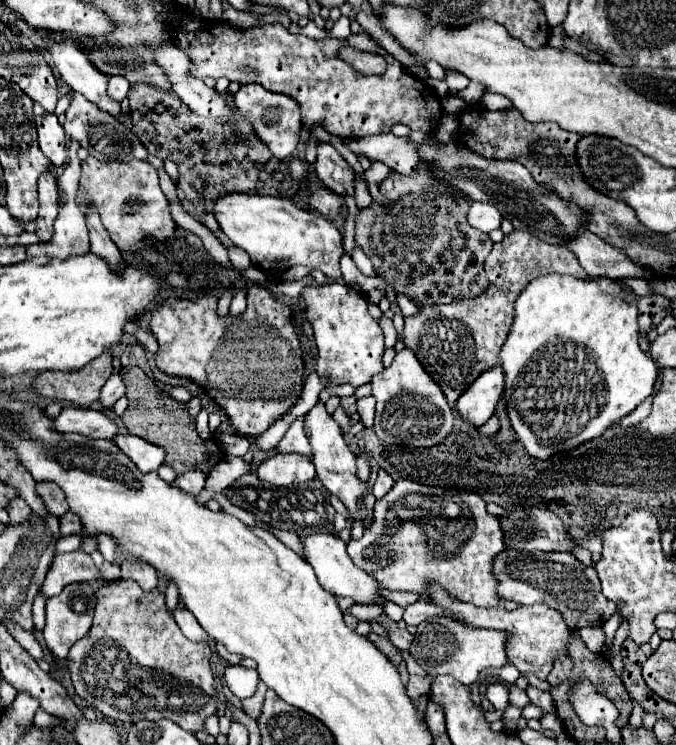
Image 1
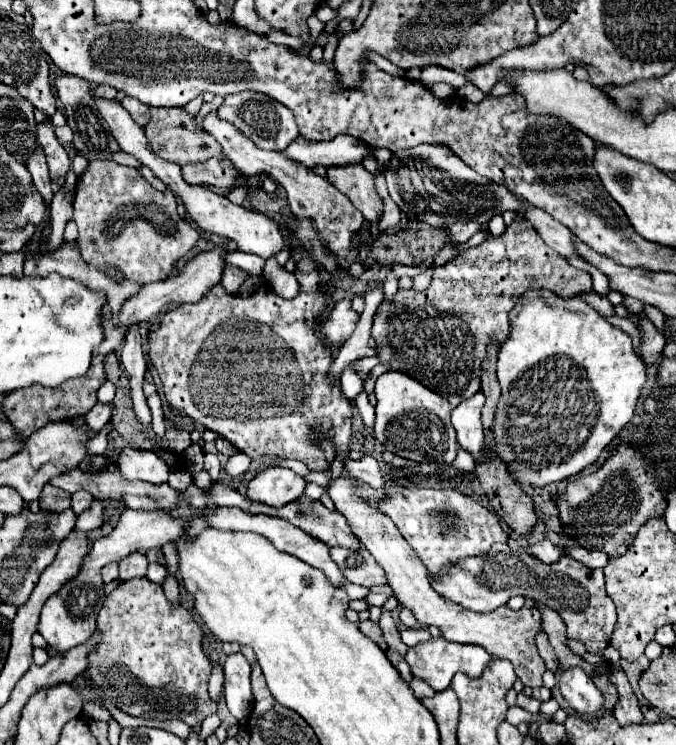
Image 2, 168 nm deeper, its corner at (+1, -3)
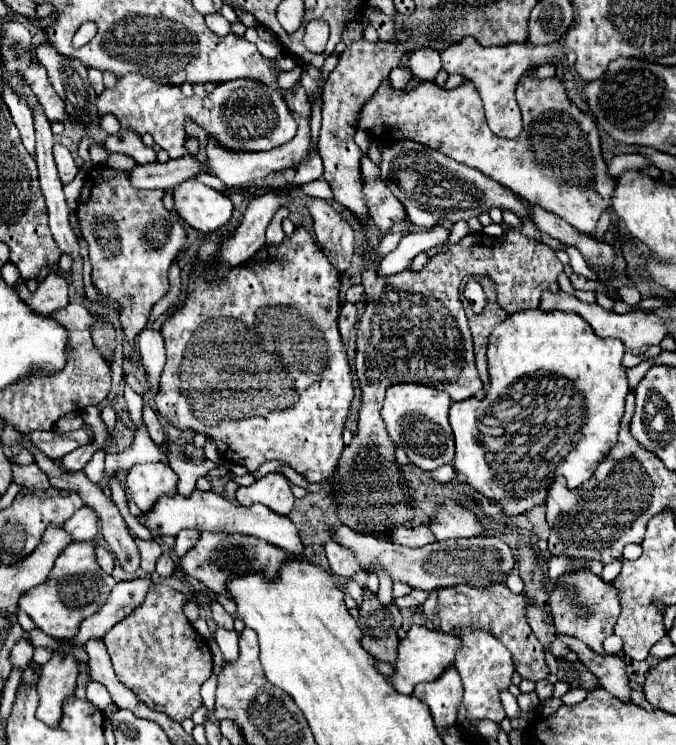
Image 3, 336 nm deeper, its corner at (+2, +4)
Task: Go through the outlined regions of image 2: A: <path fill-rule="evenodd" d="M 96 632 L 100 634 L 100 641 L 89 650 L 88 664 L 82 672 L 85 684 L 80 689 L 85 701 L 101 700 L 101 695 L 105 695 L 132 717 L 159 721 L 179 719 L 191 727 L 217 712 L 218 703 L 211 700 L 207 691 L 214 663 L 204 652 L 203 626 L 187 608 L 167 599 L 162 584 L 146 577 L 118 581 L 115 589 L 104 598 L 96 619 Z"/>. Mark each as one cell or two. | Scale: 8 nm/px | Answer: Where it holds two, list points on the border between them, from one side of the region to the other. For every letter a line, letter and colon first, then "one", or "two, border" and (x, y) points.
A: one

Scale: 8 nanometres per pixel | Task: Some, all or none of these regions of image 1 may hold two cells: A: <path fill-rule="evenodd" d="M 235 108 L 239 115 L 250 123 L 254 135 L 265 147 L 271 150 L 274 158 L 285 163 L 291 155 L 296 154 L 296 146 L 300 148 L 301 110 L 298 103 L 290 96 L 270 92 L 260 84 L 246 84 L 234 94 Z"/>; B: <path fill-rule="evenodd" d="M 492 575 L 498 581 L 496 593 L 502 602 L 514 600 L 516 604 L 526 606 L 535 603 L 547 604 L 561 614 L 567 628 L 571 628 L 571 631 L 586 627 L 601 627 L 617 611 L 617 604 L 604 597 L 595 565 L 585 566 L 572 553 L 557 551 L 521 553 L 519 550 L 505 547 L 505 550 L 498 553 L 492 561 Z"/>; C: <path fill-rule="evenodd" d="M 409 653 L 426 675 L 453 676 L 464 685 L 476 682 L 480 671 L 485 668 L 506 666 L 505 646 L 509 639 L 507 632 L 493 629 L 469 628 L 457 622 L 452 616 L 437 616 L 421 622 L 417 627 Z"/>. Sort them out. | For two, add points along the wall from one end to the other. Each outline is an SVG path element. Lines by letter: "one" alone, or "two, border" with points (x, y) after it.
A: one
B: one
C: one

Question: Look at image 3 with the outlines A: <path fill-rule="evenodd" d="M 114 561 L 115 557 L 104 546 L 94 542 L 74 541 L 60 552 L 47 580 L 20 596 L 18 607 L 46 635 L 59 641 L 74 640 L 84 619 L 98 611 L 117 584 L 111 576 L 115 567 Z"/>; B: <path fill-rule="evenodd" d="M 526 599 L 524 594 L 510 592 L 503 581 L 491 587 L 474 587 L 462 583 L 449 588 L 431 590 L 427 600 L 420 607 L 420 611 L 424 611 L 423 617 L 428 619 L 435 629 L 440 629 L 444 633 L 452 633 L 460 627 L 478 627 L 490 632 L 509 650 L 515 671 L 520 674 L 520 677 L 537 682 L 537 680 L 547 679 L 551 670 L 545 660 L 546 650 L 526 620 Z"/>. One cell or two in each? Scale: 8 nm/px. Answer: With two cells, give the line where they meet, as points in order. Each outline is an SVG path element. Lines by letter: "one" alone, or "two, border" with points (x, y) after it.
A: two, border (95, 544), (95, 559), (110, 574)
B: two, border (440, 589), (436, 596), (436, 617), (439, 621), (439, 628)

